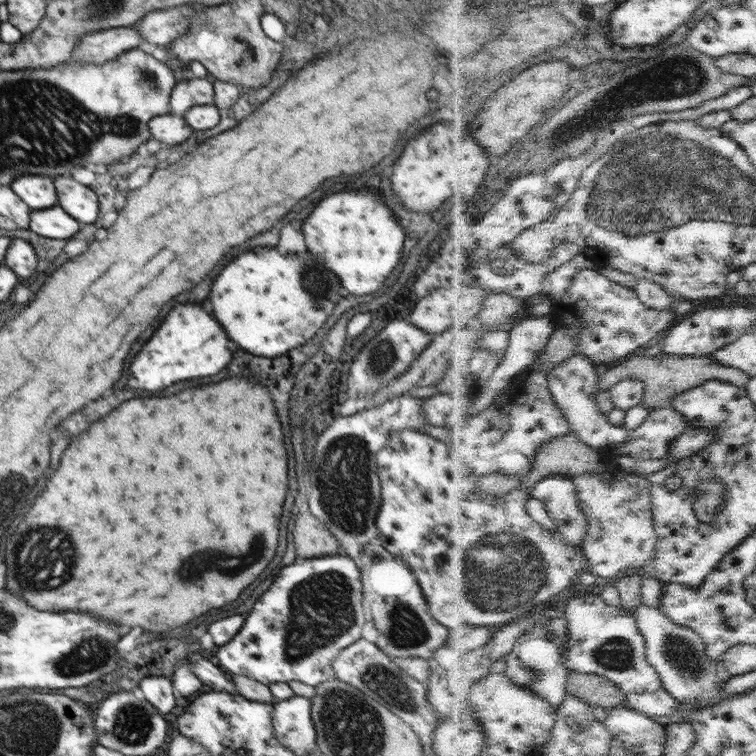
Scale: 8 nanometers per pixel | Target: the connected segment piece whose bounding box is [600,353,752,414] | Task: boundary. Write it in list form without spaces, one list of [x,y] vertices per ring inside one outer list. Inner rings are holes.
[[[639,353],[635,356],[632,356],[631,358],[628,358],[627,360],[623,360],[620,365],[612,367],[609,371],[603,374],[602,391],[600,391],[600,396],[602,396],[602,392],[610,391],[612,388],[614,388],[615,385],[618,385],[620,382],[623,382],[625,379],[631,377],[642,380],[644,382],[644,386],[646,386],[647,390],[647,396],[642,403],[648,407],[648,410],[650,410],[651,414],[662,406],[671,405],[672,400],[674,400],[677,394],[680,394],[684,391],[693,390],[699,385],[704,385],[707,381],[722,380],[722,382],[735,383],[736,386],[748,387],[748,384],[750,384],[750,380],[752,378],[751,374],[748,374],[745,370],[736,368],[736,366],[720,363],[717,359],[712,358],[709,355],[690,356],[686,354],[678,355],[664,353],[658,358],[647,357]]]

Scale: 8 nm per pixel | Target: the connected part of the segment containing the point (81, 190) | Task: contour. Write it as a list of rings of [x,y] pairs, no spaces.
[[[56,178],[56,192],[58,204],[68,212],[72,218],[92,224],[98,218],[98,198],[92,190],[78,184],[72,178]]]

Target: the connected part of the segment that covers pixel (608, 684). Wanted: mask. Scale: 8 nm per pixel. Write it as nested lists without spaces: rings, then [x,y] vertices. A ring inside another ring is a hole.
[[[590,673],[576,674],[569,694],[579,696],[592,706],[605,707],[608,711],[625,705],[628,700],[628,695],[615,680]]]

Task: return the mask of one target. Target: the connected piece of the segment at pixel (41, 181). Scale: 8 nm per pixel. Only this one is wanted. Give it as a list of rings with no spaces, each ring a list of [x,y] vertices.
[[[22,176],[12,184],[12,190],[34,210],[42,210],[46,206],[52,207],[56,204],[54,184],[46,176]]]

